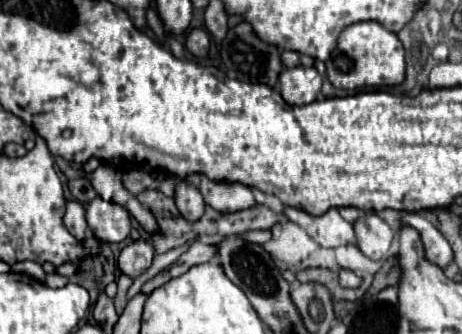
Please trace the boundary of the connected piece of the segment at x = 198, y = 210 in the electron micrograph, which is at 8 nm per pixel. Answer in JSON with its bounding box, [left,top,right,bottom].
[176,181,204,223]

